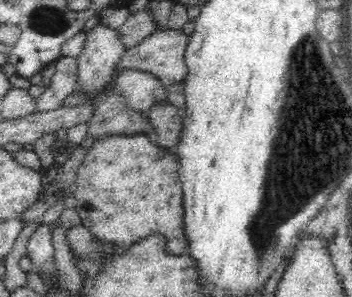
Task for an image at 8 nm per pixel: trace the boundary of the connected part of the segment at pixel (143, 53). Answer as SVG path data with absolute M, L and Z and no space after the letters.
M181 29L157 31L148 35L139 45L136 45L136 47L126 50L120 58L118 67L120 71L136 70L150 72L158 78L166 88L172 85L180 87L181 82L189 72L187 63L185 62L185 50L187 49L188 41L189 36L185 35Z

